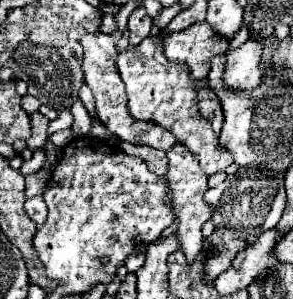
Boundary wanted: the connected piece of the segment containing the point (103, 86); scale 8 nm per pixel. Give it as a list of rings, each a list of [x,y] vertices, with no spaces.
[[[118,32],[114,34],[86,34],[80,44],[84,48],[84,58],[82,58],[82,70],[84,70],[84,80],[86,84],[92,88],[92,94],[96,98],[96,114],[100,118],[100,122],[122,142],[132,142],[132,144],[144,144],[144,146],[152,146],[152,148],[172,148],[176,144],[174,136],[170,132],[166,132],[164,128],[158,128],[156,124],[146,124],[146,122],[134,122],[134,118],[128,114],[126,110],[126,92],[124,92],[124,84],[122,78],[118,76],[116,70],[116,40],[118,40]]]

